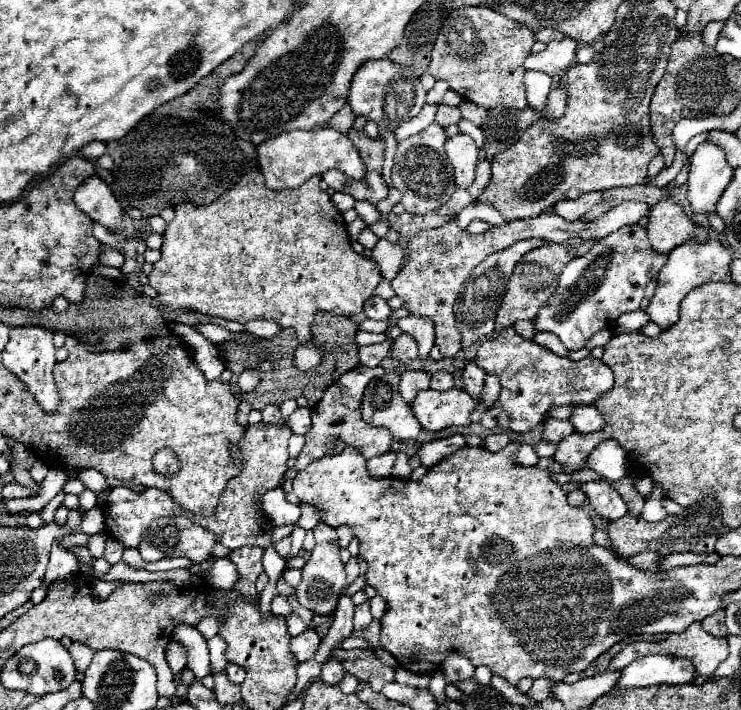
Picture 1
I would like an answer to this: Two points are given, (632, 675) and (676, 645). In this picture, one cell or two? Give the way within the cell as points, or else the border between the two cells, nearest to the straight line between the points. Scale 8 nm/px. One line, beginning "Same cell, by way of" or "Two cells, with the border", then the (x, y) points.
Two cells, with the border (622, 671), (623, 668), (629, 666), (637, 658), (660, 654), (680, 656), (691, 660), (695, 665), (696, 675), (698, 675)

